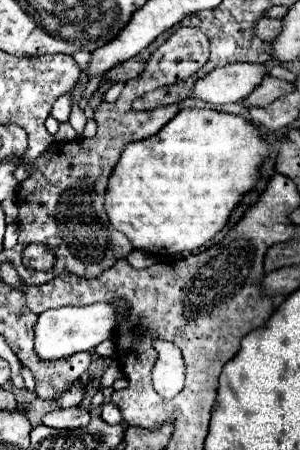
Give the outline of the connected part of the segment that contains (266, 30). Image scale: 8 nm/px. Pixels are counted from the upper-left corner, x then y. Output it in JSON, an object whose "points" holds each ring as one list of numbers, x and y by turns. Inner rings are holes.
{"points":[[261,18,261,22,257,22,255,32,261,40,273,42,279,34,281,34,281,20,273,20,273,18]]}

